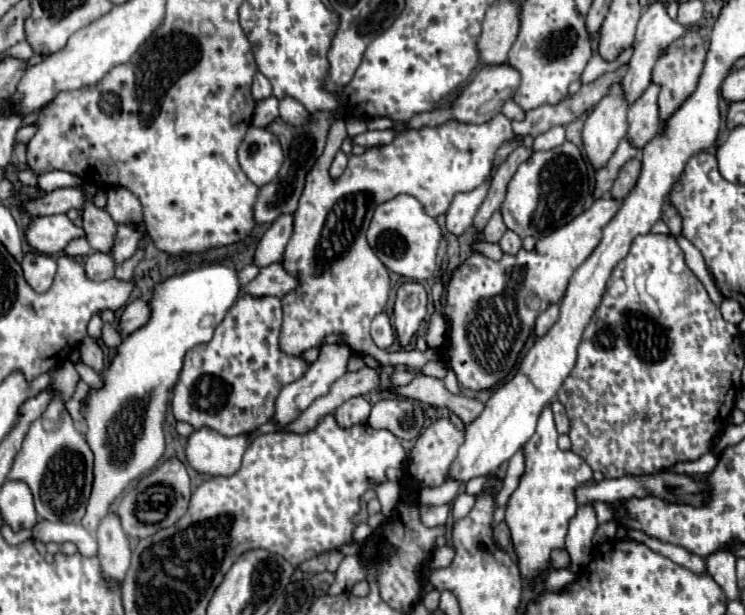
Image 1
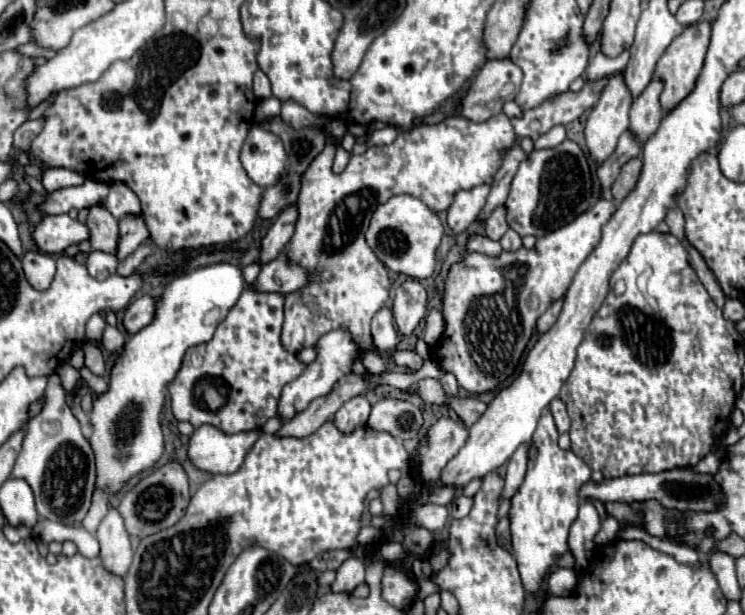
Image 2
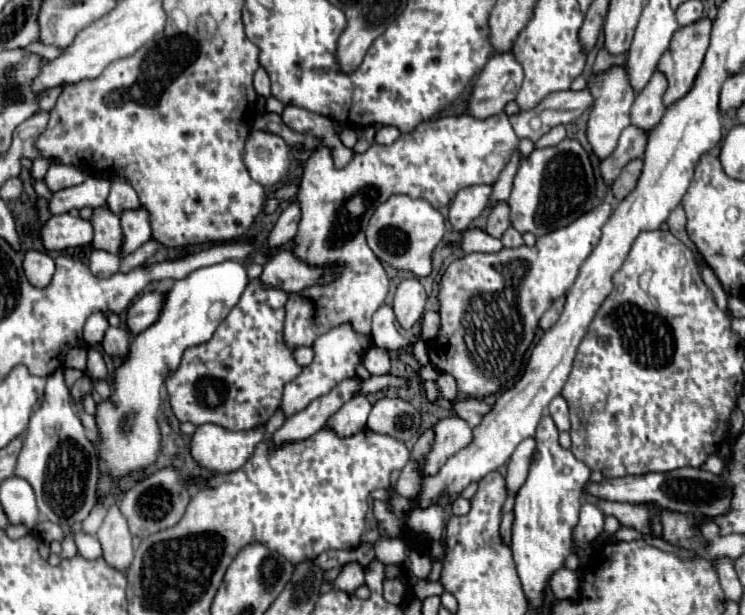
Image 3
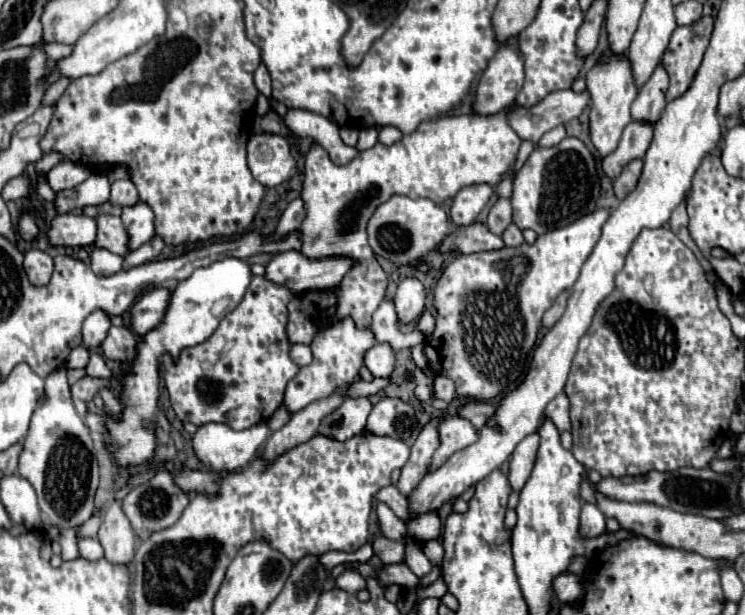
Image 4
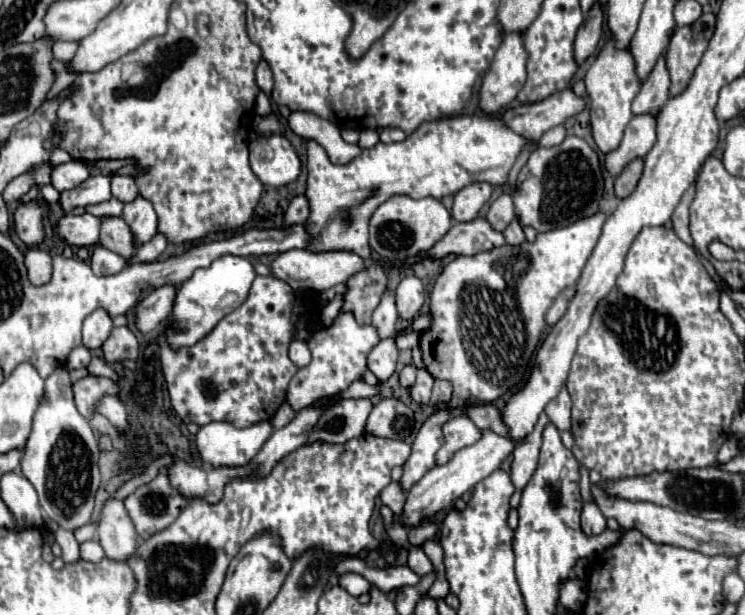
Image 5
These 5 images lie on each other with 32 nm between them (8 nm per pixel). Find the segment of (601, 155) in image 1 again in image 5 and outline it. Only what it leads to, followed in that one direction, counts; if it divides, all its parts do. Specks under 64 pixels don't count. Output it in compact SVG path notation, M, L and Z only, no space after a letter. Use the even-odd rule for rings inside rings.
M606 40L602 46L600 54L592 62L592 66L586 72L586 90L588 90L588 106L590 106L590 124L592 124L592 134L598 144L598 148L608 154L610 150L618 148L624 128L632 120L632 100L636 98L642 82L636 74L636 62L630 52L630 48L616 48L614 40Z

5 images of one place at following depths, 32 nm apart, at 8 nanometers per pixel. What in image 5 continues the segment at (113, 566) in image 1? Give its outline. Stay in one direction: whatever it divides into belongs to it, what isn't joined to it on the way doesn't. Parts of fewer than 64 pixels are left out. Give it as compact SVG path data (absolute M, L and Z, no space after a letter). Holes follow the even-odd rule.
M110 498L104 502L98 522L98 538L106 558L128 560L134 554L138 534L122 500Z

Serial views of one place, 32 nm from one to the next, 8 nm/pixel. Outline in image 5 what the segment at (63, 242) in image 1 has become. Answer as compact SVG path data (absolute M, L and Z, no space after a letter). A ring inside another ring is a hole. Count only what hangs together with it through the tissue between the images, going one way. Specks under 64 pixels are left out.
M66 214L56 228L56 234L74 246L96 246L100 242L100 224L104 216Z

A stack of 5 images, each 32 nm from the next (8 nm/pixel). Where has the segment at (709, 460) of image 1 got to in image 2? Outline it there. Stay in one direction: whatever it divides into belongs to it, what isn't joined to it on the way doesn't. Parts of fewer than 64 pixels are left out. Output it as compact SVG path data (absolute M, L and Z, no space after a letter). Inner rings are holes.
M711 452L710 454L707 454L696 466L691 466L689 468L696 470L696 472L714 475L718 472L720 464L722 464L722 460L718 458L718 455Z

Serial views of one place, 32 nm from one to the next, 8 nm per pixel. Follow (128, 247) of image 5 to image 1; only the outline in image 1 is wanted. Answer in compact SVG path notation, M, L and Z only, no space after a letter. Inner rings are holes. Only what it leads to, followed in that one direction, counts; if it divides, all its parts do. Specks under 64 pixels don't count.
M86 204L82 212L84 212L82 224L84 224L84 230L88 232L86 240L92 246L92 250L112 252L116 228L118 228L112 216L104 208L98 208L94 204Z

